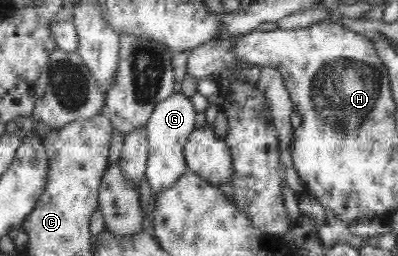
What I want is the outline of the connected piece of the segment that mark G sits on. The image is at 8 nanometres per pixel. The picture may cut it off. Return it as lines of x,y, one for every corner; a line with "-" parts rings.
172,93
154,107
154,112
146,126
149,154
145,178
148,179
150,189
156,195
155,198
159,192
170,188
170,185
178,181
186,172
184,148
190,134
196,129
196,115
196,108
192,105
190,97
183,93

